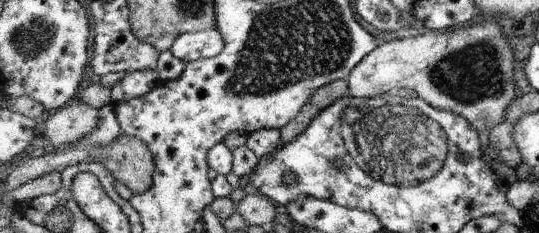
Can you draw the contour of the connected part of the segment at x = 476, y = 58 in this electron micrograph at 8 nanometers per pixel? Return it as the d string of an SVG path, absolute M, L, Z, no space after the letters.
M495 20L487 22L472 21L466 26L461 26L447 32L429 32L417 34L401 40L393 40L371 51L353 71L348 79L348 96L351 97L376 97L395 93L402 88L417 92L427 104L435 108L455 112L470 121L477 132L491 130L505 120L509 104L515 100L515 84L513 84L513 50L509 46L507 36Z

